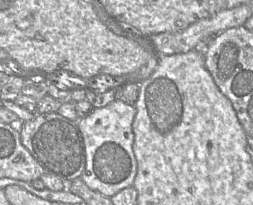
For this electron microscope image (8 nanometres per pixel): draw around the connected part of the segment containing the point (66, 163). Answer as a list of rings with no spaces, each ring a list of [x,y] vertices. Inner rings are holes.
[[[57,112],[42,113],[25,121],[19,131],[23,145],[28,149],[45,172],[63,181],[80,178],[86,166],[85,144],[78,121],[70,120]]]

